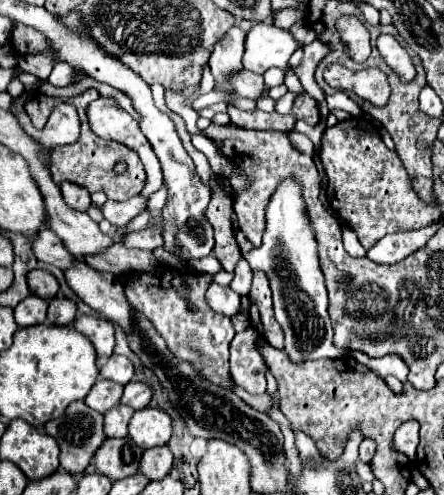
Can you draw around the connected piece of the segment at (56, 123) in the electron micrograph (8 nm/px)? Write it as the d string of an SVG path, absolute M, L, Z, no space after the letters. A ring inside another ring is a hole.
M67 102L57 104L43 130L34 128L26 112L19 113L16 117L27 134L37 142L41 142L49 152L59 146L69 146L79 138L81 122L79 122L77 108L73 104L67 104Z

